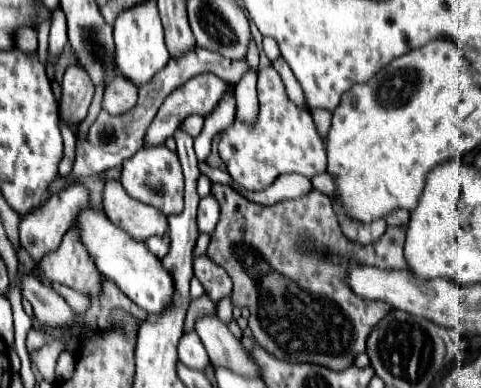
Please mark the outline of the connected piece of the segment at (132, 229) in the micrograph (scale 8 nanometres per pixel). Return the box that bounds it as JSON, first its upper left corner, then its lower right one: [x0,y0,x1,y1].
[104,181,168,241]

